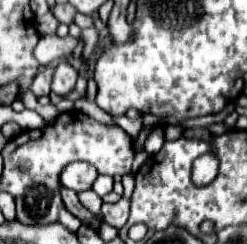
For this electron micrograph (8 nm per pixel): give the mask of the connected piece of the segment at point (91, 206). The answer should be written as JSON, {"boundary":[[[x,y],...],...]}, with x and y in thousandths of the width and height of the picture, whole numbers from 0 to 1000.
{"boundary":[[[372,775],[324,791],[316,807],[324,807],[324,832],[332,832],[356,865],[372,865],[389,889],[405,889],[405,906],[421,906],[421,898],[413,898],[413,865],[405,865],[405,848],[413,848],[413,816],[405,816]]]}

